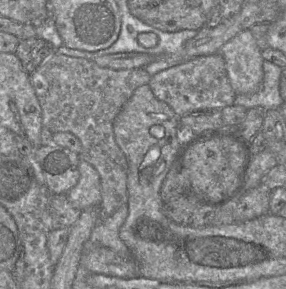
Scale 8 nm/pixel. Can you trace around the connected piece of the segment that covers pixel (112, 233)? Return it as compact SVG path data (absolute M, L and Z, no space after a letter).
M128 202L122 205L114 214L107 218L100 218L94 227L90 240L118 253L123 258L132 258L132 255L121 240L119 232L128 216Z

